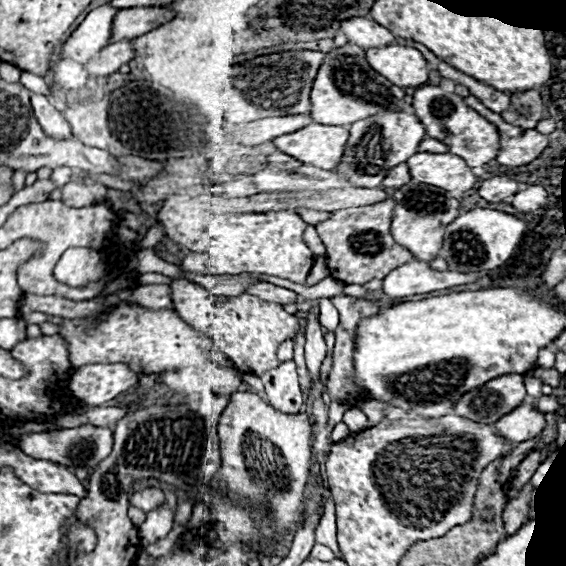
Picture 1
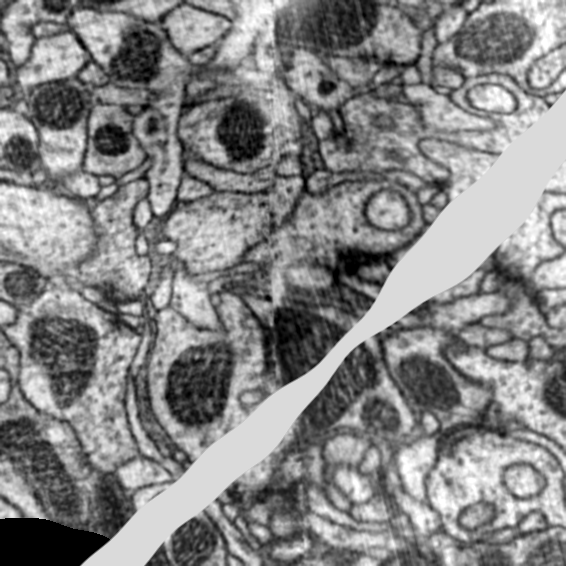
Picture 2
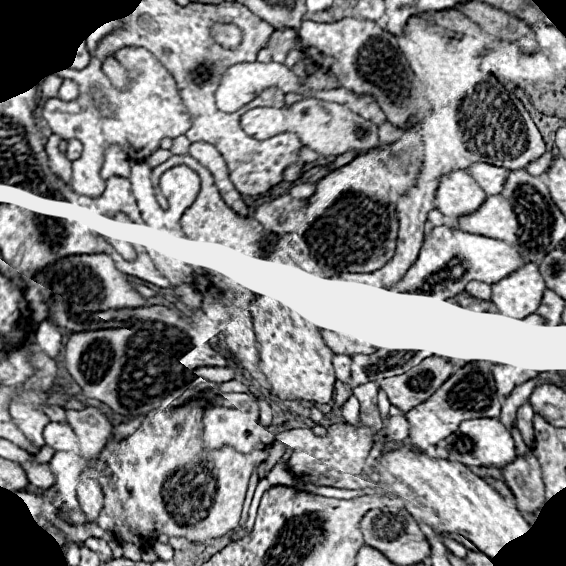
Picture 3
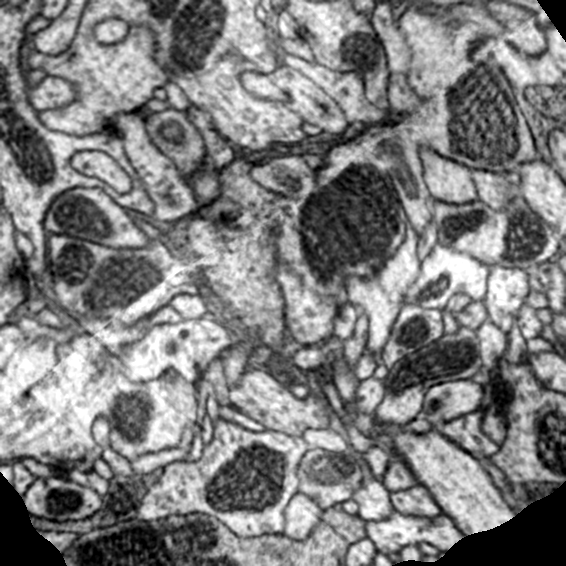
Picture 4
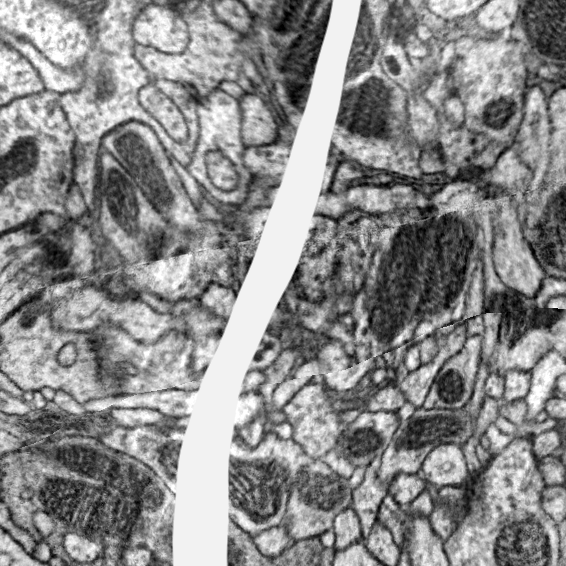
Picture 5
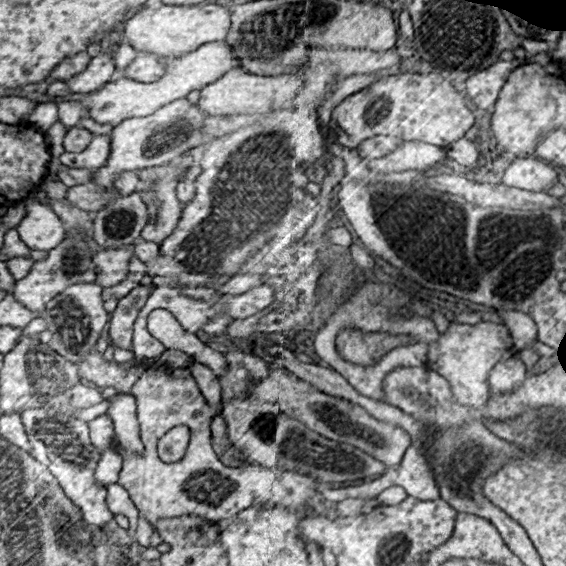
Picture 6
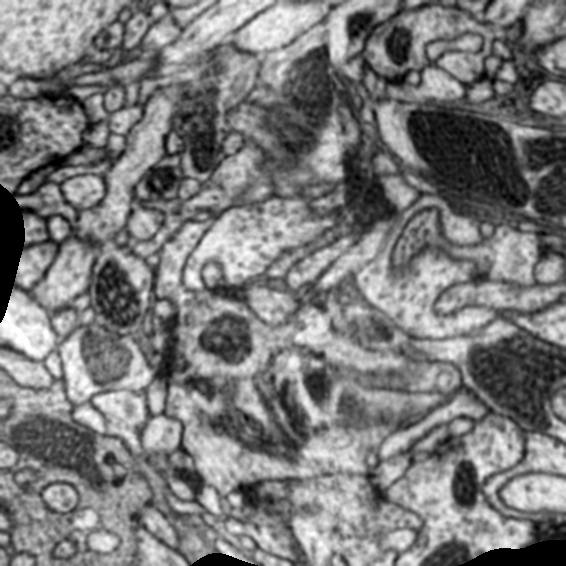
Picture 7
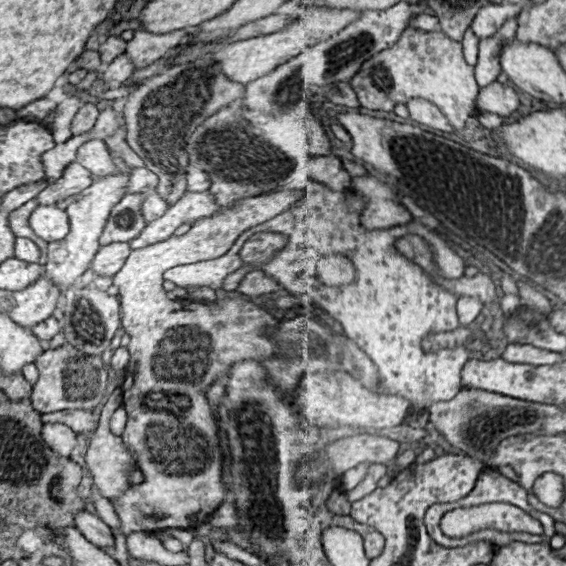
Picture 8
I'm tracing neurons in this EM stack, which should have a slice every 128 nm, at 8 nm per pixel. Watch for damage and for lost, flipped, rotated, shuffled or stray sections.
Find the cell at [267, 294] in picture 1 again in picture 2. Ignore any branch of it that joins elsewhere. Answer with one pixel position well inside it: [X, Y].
[190, 190]

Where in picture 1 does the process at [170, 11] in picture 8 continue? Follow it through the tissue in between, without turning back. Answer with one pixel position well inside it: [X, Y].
[404, 67]

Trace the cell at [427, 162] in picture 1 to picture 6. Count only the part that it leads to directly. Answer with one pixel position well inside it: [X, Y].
[112, 104]

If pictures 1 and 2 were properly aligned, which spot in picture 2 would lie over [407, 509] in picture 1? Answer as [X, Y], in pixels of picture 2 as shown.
[69, 392]

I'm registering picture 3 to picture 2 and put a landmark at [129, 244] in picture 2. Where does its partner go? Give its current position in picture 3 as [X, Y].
[331, 429]

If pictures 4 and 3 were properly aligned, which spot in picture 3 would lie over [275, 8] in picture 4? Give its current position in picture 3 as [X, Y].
[284, 39]

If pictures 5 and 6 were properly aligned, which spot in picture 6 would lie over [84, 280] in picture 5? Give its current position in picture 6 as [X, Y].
[268, 508]

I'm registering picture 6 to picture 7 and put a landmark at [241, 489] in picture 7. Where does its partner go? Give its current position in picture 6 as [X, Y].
[169, 532]

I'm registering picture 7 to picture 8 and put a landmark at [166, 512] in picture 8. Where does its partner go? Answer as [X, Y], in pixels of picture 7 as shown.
[204, 487]

